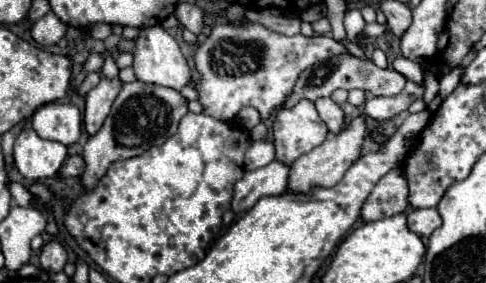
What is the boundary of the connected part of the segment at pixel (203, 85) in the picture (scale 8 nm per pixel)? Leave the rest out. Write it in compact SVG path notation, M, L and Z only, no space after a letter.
M217 22L193 56L195 70L199 72L195 90L203 104L203 114L217 120L235 120L241 108L253 106L261 114L261 122L265 122L273 116L273 110L283 106L305 68L341 52L345 48L331 36L283 36L255 22Z

